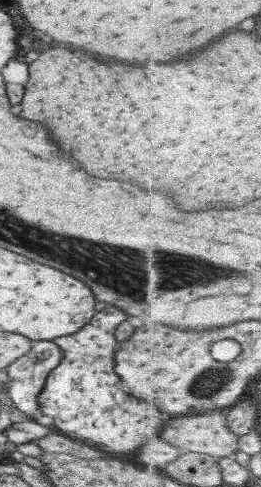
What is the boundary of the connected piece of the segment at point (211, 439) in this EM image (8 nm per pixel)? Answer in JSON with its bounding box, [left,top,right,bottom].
[161,409,239,459]

